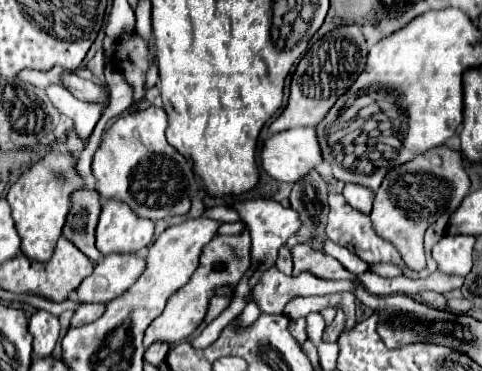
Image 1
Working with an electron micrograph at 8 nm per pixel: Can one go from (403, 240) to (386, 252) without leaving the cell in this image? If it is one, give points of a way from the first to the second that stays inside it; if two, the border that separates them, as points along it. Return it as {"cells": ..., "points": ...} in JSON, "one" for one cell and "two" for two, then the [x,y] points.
{"cells":"two","points":[[373,228],[381,239],[389,241],[391,245],[397,248],[401,259],[411,269]]}

